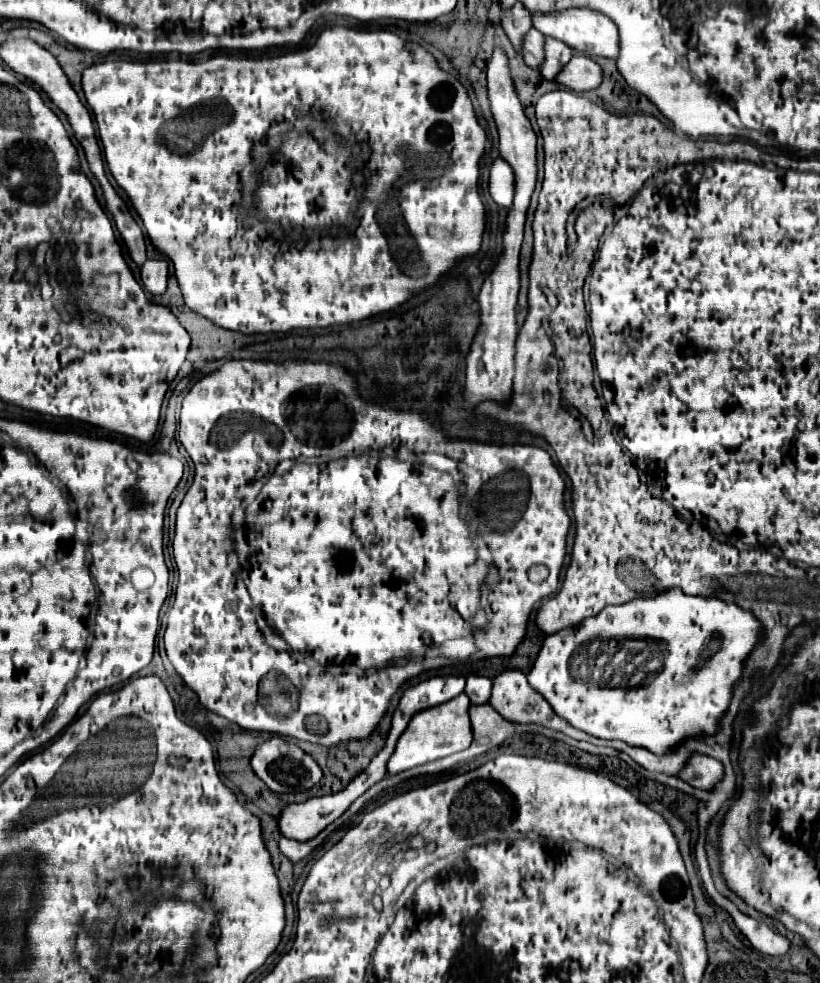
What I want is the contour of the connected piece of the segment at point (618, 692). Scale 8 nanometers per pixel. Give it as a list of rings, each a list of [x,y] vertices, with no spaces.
[[[669,589],[651,599],[611,605],[577,627],[547,635],[527,681],[573,727],[593,737],[621,739],[627,745],[665,755],[689,735],[715,733],[719,717],[729,707],[733,683],[741,675],[741,663],[759,639],[761,623],[739,605],[715,597],[689,597],[681,589]]]

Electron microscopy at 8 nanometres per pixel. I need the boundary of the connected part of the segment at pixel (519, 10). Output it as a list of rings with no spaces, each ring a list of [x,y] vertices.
[[[517,5],[515,9],[507,9],[507,13],[501,13],[501,25],[511,39],[515,51],[521,51],[521,41],[523,35],[531,29],[531,15],[523,5]]]

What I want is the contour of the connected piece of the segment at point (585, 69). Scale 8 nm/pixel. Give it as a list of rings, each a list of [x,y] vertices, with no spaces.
[[[575,53],[555,75],[555,83],[571,91],[591,91],[601,83],[601,67],[583,53]]]

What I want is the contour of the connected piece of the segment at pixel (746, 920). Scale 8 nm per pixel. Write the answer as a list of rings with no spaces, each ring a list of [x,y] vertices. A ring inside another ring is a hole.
[[[733,903],[727,905],[727,911],[725,911],[733,923],[737,925],[739,933],[743,935],[743,939],[747,939],[747,943],[759,951],[761,955],[767,955],[767,957],[779,957],[779,955],[785,955],[789,951],[789,941],[783,939],[781,935],[777,935],[767,923],[759,925],[759,921],[743,915]]]

